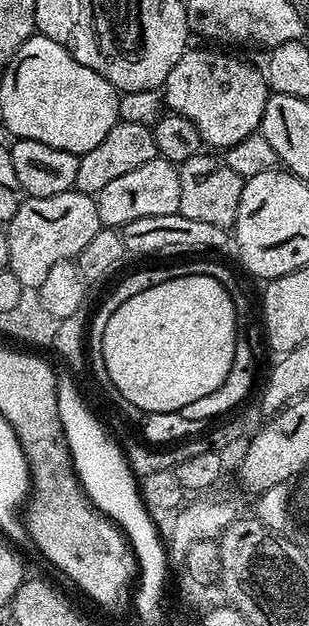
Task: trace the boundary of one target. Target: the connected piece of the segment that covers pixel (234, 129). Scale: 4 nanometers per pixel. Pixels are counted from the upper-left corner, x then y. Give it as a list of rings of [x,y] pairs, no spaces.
[[[189,49],[173,65],[169,77],[161,88],[161,98],[168,112],[193,121],[199,130],[199,138],[211,147],[226,149],[235,147],[237,141],[245,141],[245,137],[256,134],[265,113],[265,101],[268,97],[267,76],[251,63],[238,59],[235,55],[226,55],[223,51],[195,51]]]

